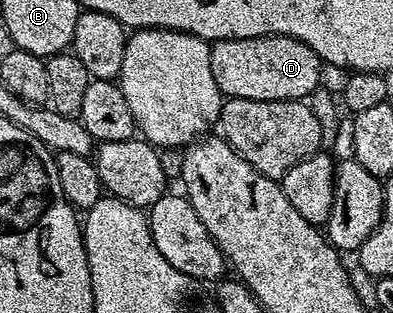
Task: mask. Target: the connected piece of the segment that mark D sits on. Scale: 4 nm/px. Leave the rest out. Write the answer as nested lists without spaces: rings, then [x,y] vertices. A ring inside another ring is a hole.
[[[259,36],[258,38],[230,38],[217,40],[210,47],[210,70],[214,70],[214,82],[225,98],[254,98],[255,100],[303,100],[307,101],[321,87],[322,61],[310,46],[289,36]]]

